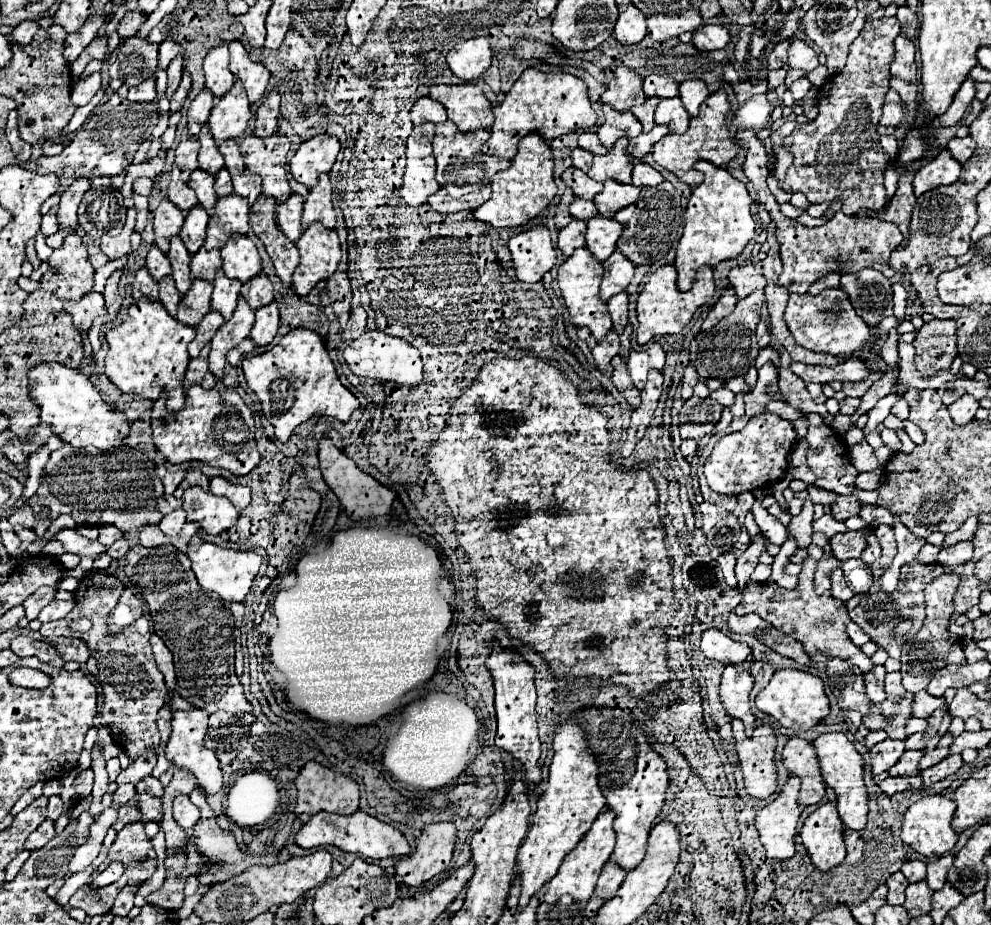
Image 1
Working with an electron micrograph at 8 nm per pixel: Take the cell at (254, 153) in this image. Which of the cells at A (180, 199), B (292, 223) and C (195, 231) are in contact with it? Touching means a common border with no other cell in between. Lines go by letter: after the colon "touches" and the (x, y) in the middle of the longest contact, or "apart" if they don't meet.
A: apart
B: touches (285, 200)
C: apart

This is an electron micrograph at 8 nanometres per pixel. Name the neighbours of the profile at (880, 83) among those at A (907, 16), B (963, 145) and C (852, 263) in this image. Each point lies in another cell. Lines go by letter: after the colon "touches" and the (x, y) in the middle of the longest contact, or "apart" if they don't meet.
A: touches (899, 23)
B: apart
C: touches (844, 212)

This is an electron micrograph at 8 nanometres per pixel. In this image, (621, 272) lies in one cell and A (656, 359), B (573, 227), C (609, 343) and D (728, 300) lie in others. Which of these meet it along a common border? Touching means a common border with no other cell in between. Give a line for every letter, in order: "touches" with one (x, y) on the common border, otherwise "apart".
A: apart
B: apart
C: apart
D: apart

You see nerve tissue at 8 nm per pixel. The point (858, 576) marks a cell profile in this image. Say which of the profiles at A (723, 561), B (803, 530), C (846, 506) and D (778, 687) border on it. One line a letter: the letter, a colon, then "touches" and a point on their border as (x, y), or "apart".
A: apart
B: apart
C: apart
D: apart

